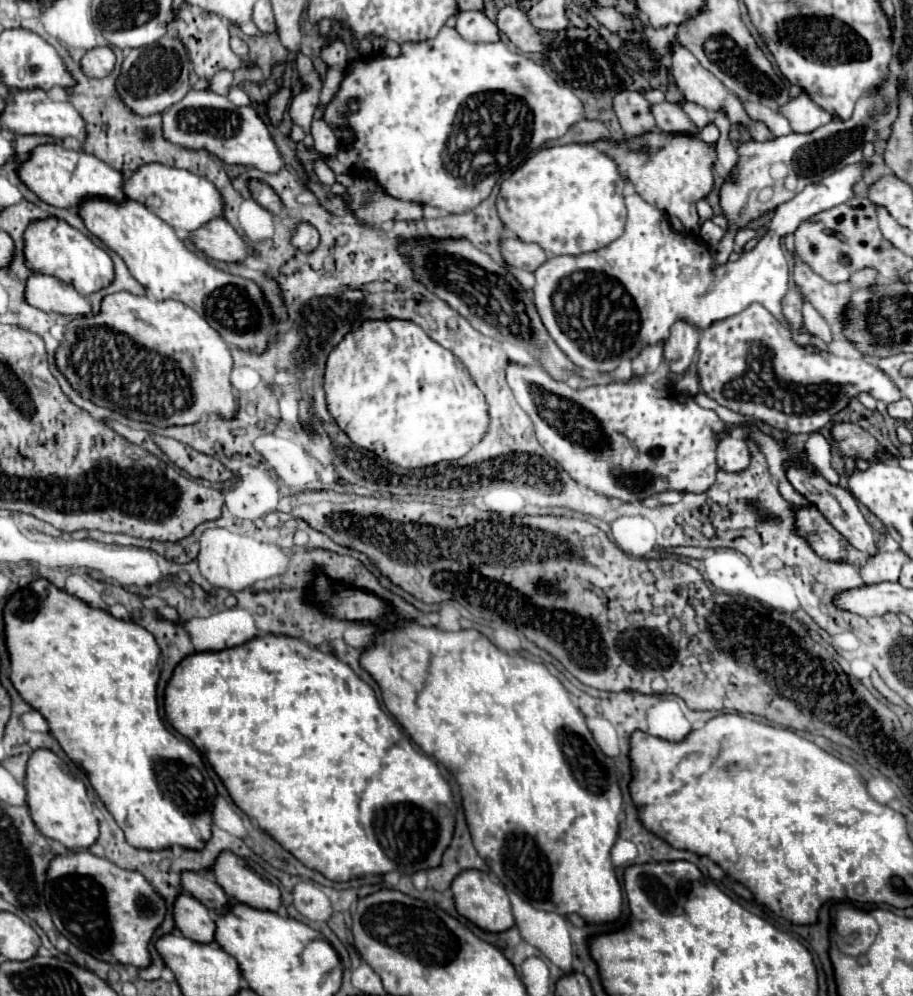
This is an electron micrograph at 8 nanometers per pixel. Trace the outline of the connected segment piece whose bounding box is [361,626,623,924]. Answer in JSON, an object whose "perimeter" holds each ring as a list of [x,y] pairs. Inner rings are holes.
{"perimeter":[[[407,626],[399,630],[381,632],[377,642],[363,652],[361,666],[375,678],[375,682],[381,688],[387,710],[395,716],[395,720],[403,726],[403,730],[411,736],[411,740],[423,752],[431,752],[431,756],[437,762],[441,762],[449,772],[455,772],[455,780],[461,784],[463,808],[473,838],[473,846],[481,854],[481,858],[489,864],[491,872],[505,884],[507,890],[519,894],[533,908],[545,912],[557,912],[561,916],[577,914],[589,924],[611,924],[619,920],[623,912],[623,892],[615,874],[615,866],[611,862],[611,848],[619,836],[619,814],[623,812],[623,794],[619,782],[609,774],[605,766],[605,754],[597,746],[585,716],[575,706],[571,694],[559,682],[559,678],[555,678],[541,662],[533,662],[523,656],[509,656],[507,652],[493,646],[477,630],[443,632],[437,628],[423,628],[423,626]]]}

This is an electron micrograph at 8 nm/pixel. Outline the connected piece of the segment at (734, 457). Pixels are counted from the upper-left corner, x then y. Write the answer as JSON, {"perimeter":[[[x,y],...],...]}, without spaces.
{"perimeter":[[[725,434],[717,444],[717,466],[725,472],[741,472],[749,466],[749,448],[743,438]]]}

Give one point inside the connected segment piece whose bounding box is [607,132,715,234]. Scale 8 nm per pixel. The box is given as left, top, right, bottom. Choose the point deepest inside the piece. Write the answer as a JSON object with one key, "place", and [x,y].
{"place":[673,174]}

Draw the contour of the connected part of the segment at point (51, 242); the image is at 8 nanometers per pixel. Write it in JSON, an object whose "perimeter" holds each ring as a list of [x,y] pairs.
{"perimeter":[[[45,218],[33,222],[25,232],[25,258],[27,266],[35,272],[45,272],[55,276],[71,286],[75,286],[81,294],[93,294],[113,282],[113,260],[111,256],[91,242],[83,232],[69,226],[59,218]]]}

